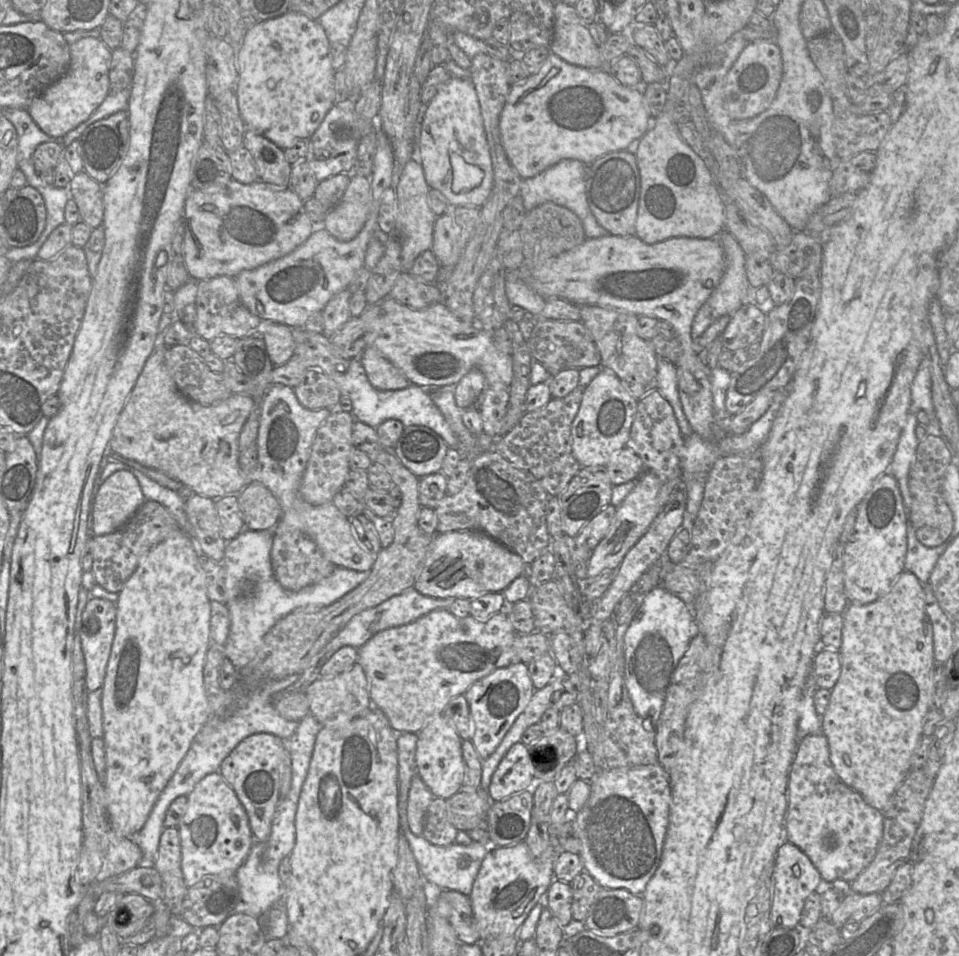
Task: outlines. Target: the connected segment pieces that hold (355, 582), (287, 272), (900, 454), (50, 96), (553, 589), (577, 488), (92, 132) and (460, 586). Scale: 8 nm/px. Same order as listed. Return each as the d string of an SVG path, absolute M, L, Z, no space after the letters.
M274 528L252 531L244 529L234 539L227 541L222 564L227 571L228 577L234 578L234 598L226 604L230 614L230 631L222 651L234 667L239 671L245 668L256 656L260 649L266 633L284 616L293 611L315 612L323 607L329 606L338 601L348 592L364 582L370 571L355 571L343 567L335 567L330 576L320 582L309 585L299 591L285 590L276 579L271 564L271 548L273 543Z
M377 129L377 149L370 176L371 204L368 218L359 232L352 240L342 242L334 238L323 226L314 227L311 236L290 254L264 264L256 269L243 270L236 277L235 282L241 302L254 315L263 322L276 322L292 328L304 328L307 319L315 312L322 311L329 300L338 292L348 289L356 272L364 267L365 254L368 243L378 226L378 214L381 196L385 189L391 186L394 166L394 156L391 143L386 134Z
M916 412L908 413L906 424L901 432L889 471L897 480L906 510L911 506L911 494L908 486L909 471L916 456L919 440L916 437Z
M86 37L70 45L70 63L66 73L45 88L27 108L44 133L60 140L91 116L110 92L111 59L112 50L99 38Z
M550 580L535 585L528 596L534 615L535 632L552 635L555 632L565 632L572 638L575 631L584 633L592 619L584 619L578 611L570 608L558 585Z
M603 467L581 468L558 496L563 534L574 540L602 509L611 504L613 484Z
M118 111L88 126L80 139L80 155L84 169L93 180L104 185L122 162L129 145L129 117L127 111Z
M451 531L433 536L414 588L433 598L476 599L487 593L503 593L510 583L524 575L528 566L508 547L481 531Z

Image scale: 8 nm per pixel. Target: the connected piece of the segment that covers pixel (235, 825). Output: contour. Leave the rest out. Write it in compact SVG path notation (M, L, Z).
M220 772L205 776L187 797L187 810L178 832L181 870L185 885L190 888L208 875L236 873L250 852L253 833L243 805Z

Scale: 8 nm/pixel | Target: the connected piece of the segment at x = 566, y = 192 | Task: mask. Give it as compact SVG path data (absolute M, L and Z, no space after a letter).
M566 159L550 166L534 177L522 179L519 195L523 199L525 210L530 211L542 203L553 202L568 208L579 217L586 238L592 239L607 235L608 232L597 222L587 202L587 167L588 165L579 160Z

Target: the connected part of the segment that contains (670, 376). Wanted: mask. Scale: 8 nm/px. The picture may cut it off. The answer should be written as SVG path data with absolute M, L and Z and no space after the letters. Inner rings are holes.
M658 356L657 359L657 390L672 406L682 435L690 436L693 429L680 401L676 366L663 356Z

